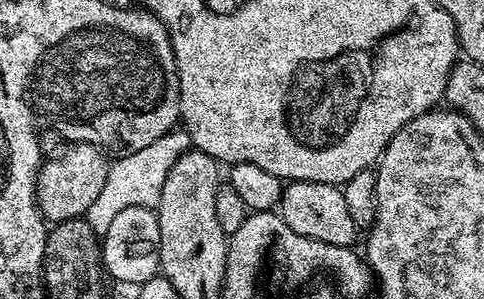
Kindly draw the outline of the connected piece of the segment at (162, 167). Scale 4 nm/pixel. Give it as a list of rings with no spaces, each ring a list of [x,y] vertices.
[[[182,128],[171,130],[161,140],[153,140],[149,148],[132,150],[110,163],[105,176],[105,184],[101,187],[101,193],[93,205],[88,208],[85,215],[89,228],[95,235],[101,236],[109,232],[109,224],[119,213],[125,212],[125,208],[155,208],[161,200],[161,188],[165,188],[165,176],[169,176],[169,168],[177,164],[177,160],[185,151],[192,149],[191,138]]]

